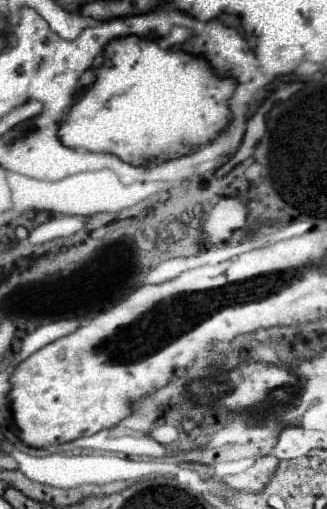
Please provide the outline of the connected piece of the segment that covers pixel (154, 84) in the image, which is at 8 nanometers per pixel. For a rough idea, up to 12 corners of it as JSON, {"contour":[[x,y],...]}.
{"contour":[[111,40],[59,138],[175,158],[231,122],[203,58]]}

